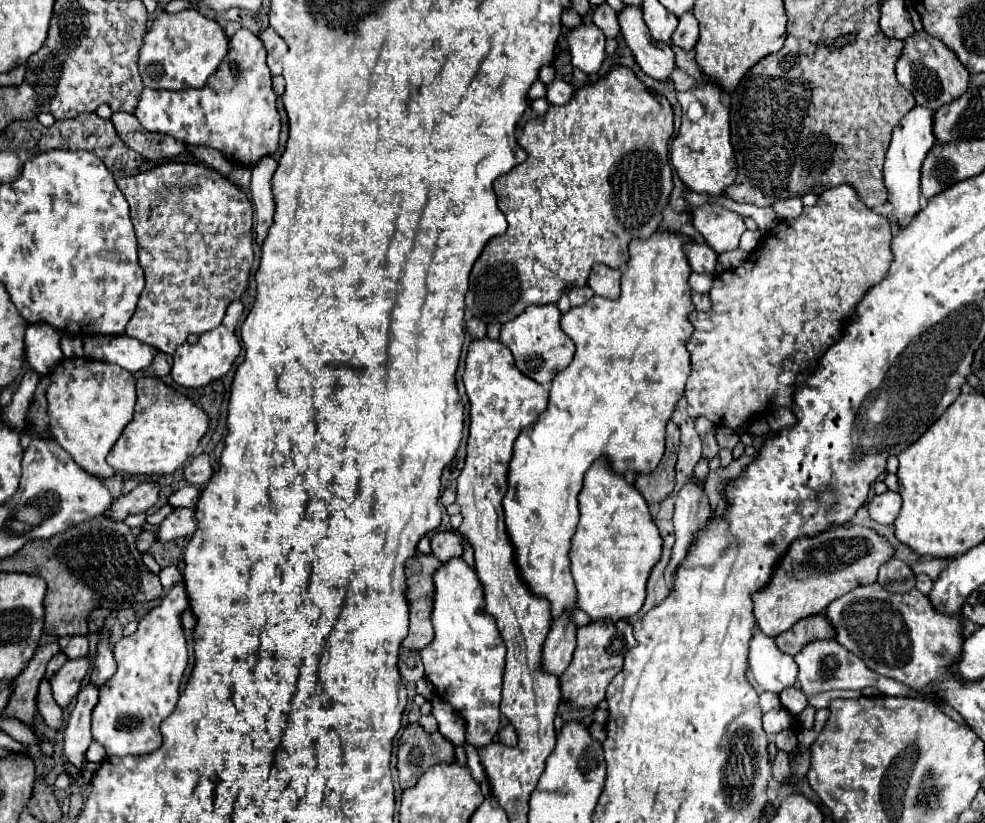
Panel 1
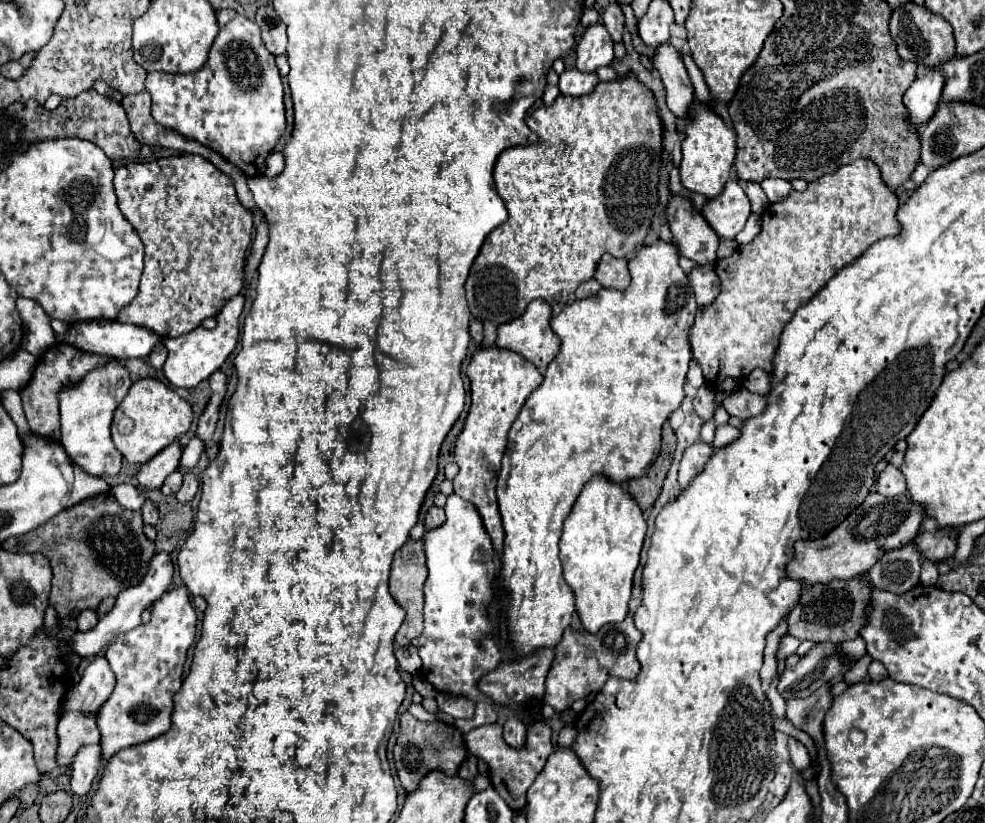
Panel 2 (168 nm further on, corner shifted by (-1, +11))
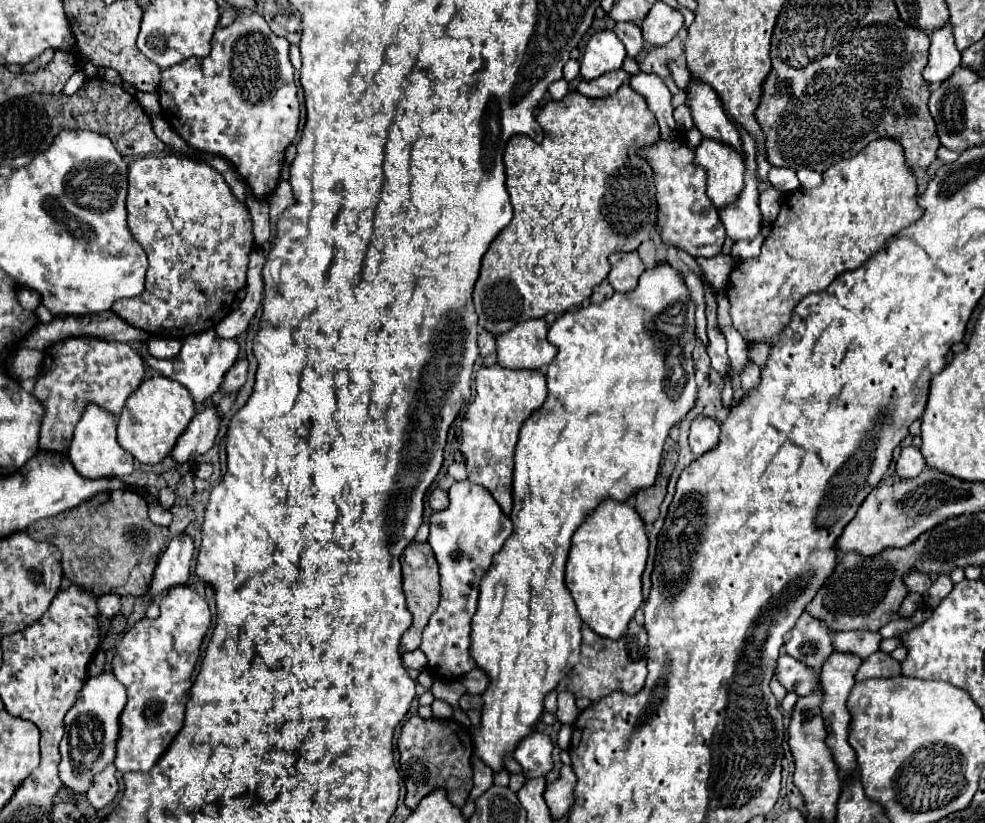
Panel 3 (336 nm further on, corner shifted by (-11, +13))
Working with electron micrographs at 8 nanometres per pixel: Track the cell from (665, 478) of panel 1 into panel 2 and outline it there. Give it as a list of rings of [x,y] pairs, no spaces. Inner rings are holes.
[[[665,422],[663,424],[661,452],[659,452],[657,460],[651,464],[645,478],[635,478],[635,480],[629,482],[629,494],[635,498],[635,502],[639,504],[641,510],[647,510],[647,508],[651,508],[655,504],[655,500],[657,500],[661,488],[663,488],[665,474],[669,470],[673,450],[675,450],[675,434],[669,428],[669,422]]]

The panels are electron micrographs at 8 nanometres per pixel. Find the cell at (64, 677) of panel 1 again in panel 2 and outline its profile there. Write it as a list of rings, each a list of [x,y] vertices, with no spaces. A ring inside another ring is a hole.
[[[159,552],[159,554],[155,554],[151,558],[149,570],[147,570],[145,578],[137,586],[125,588],[123,592],[119,592],[115,608],[105,618],[101,618],[95,628],[91,628],[89,632],[75,632],[73,634],[73,642],[71,642],[73,650],[81,658],[91,658],[97,652],[101,652],[113,638],[117,638],[119,634],[129,632],[131,628],[139,626],[141,624],[141,612],[147,610],[155,600],[159,600],[159,596],[163,596],[171,588],[171,582],[173,582],[173,562],[171,562],[171,556],[169,556],[169,552]]]

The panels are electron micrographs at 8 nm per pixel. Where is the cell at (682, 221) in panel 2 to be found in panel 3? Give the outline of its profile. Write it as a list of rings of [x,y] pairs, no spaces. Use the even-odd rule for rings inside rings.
[[[679,136],[675,142],[659,140],[655,146],[643,148],[639,154],[651,162],[655,170],[655,186],[657,186],[657,202],[659,202],[659,224],[661,238],[669,244],[675,244],[689,252],[693,258],[713,258],[721,252],[725,242],[725,230],[719,220],[717,208],[711,204],[705,194],[705,170],[693,164],[695,150],[687,146],[685,138]]]

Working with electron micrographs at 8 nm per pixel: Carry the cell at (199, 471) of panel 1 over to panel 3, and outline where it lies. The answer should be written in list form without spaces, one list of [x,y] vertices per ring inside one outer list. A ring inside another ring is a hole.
[[[237,360],[223,378],[223,384],[221,384],[223,394],[227,396],[233,392],[239,392],[245,384],[245,378],[247,378],[247,360]]]

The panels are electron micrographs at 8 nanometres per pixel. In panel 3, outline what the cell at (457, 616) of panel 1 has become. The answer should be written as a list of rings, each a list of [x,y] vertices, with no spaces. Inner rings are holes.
[[[455,482],[449,490],[449,508],[433,512],[429,520],[429,544],[439,562],[441,574],[441,602],[421,636],[421,650],[427,656],[427,670],[435,678],[459,678],[477,664],[471,656],[471,620],[477,612],[479,582],[487,574],[493,556],[503,548],[505,540],[513,534],[511,520],[501,512],[499,504],[483,486]]]

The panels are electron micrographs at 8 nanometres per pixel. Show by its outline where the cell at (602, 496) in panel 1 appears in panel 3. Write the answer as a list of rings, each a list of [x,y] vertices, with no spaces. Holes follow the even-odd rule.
[[[605,498],[587,514],[571,538],[567,560],[567,588],[577,604],[581,620],[599,636],[617,640],[643,602],[641,574],[647,562],[649,536],[639,512],[627,502]]]

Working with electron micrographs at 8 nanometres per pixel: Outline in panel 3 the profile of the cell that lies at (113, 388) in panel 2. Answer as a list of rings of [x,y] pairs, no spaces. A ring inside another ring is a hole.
[[[87,404],[83,416],[73,432],[73,442],[69,446],[69,458],[79,474],[87,478],[121,478],[133,472],[133,456],[121,448],[117,442],[117,422],[115,418],[103,408],[95,404]]]

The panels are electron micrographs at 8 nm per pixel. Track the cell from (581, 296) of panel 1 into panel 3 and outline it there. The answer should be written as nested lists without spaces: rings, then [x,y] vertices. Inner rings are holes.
[[[605,280],[603,284],[599,284],[595,290],[593,290],[593,294],[591,294],[591,302],[603,302],[605,298],[611,298],[613,296],[613,288],[611,288],[611,284]]]

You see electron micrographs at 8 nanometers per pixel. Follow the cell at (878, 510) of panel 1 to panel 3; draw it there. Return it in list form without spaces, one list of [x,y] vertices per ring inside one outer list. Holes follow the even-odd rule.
[[[909,446],[901,450],[901,456],[897,460],[897,476],[899,478],[915,478],[925,470],[923,456],[919,454],[917,448]]]

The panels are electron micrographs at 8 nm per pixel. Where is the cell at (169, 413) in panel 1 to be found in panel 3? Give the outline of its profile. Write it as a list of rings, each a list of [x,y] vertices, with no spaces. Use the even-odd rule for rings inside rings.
[[[151,376],[131,394],[131,398],[125,402],[121,410],[117,424],[119,444],[127,452],[131,452],[139,462],[157,464],[163,458],[167,458],[169,450],[175,446],[177,438],[185,432],[193,416],[195,402],[185,386],[165,376]]]

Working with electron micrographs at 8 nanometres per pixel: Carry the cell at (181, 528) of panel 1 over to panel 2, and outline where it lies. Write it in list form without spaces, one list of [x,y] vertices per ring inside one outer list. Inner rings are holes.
[[[185,472],[183,474],[183,486],[179,488],[179,492],[177,492],[175,498],[179,502],[191,502],[193,496],[197,494],[197,490],[199,490],[199,478],[193,472]]]

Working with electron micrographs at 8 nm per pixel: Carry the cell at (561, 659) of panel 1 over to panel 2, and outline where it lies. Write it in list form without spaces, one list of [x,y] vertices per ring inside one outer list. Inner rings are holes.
[[[541,650],[537,652],[535,656],[525,656],[523,660],[519,662],[503,662],[501,666],[497,666],[493,672],[485,674],[479,682],[477,682],[477,688],[489,696],[491,700],[499,702],[499,704],[513,704],[513,702],[535,702],[535,700],[541,700],[543,698],[543,692],[545,692],[545,676],[551,668],[551,662],[553,662],[553,656],[555,652],[549,650]]]

